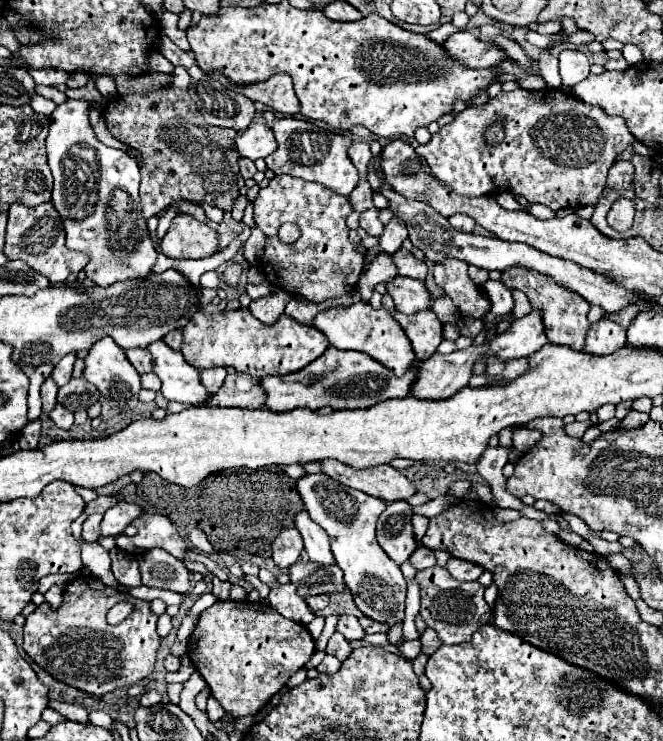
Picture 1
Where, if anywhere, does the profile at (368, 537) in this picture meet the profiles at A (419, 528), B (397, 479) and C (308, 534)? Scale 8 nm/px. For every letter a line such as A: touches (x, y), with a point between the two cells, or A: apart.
A: apart
B: touches (354, 488)
C: touches (324, 531)

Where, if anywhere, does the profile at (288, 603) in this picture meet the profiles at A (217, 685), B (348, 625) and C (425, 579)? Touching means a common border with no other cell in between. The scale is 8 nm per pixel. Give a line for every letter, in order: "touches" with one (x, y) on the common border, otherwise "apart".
A: touches (286, 617)
B: apart
C: apart

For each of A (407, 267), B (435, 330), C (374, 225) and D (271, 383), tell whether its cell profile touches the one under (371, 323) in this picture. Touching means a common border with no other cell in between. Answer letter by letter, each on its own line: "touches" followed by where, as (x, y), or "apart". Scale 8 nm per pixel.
A: apart
B: touches (402, 329)
C: apart
D: touches (373, 358)

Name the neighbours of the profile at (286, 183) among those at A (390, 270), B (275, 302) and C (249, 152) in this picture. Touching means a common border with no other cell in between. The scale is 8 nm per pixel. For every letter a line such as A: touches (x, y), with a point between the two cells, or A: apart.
A: touches (357, 281)
B: touches (285, 289)
C: apart

